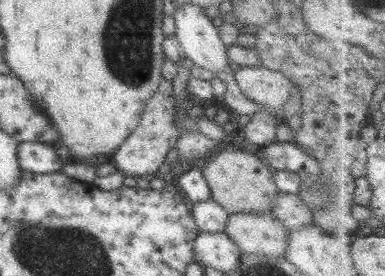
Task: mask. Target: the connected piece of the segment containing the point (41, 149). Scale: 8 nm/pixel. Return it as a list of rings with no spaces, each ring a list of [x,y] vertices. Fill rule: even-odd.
[[[20,142],[16,148],[17,164],[21,171],[35,174],[57,172],[65,164],[55,153],[53,144]]]

